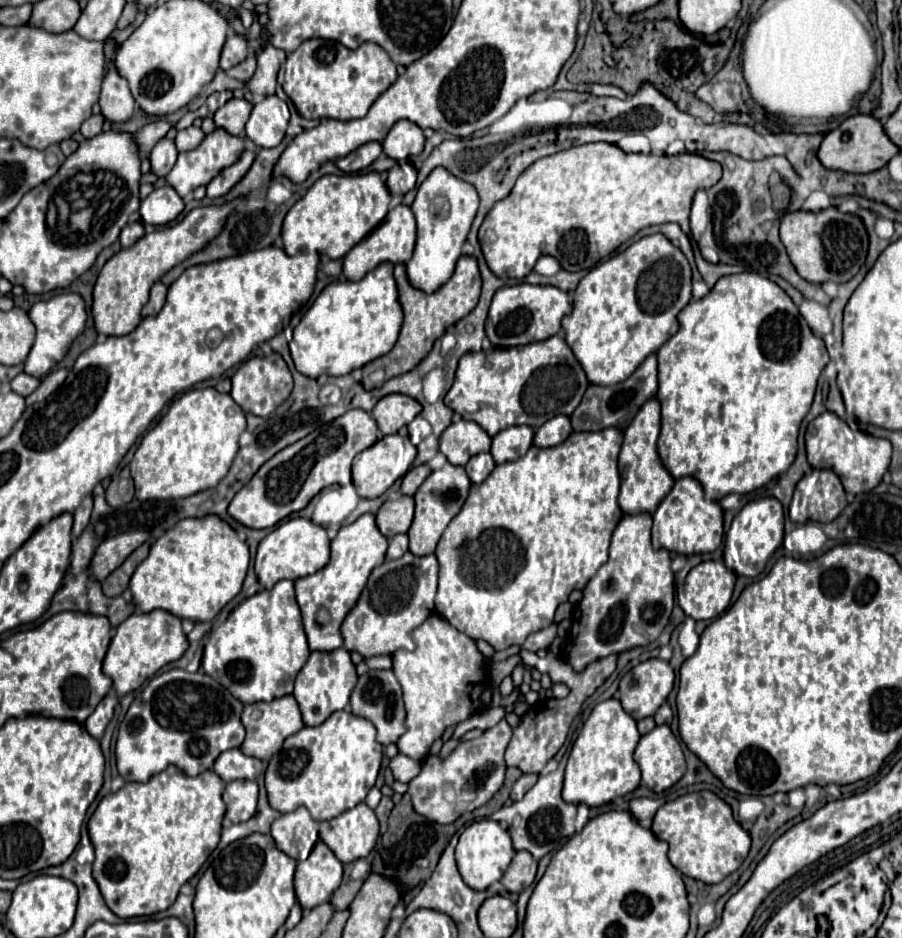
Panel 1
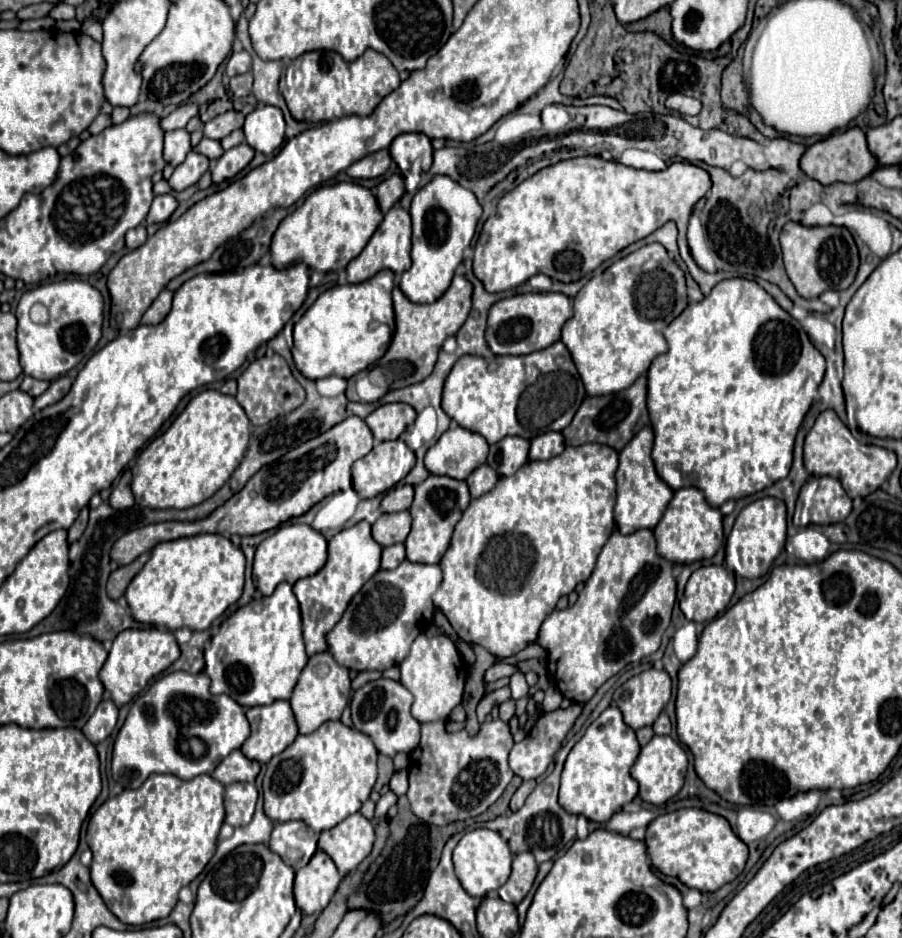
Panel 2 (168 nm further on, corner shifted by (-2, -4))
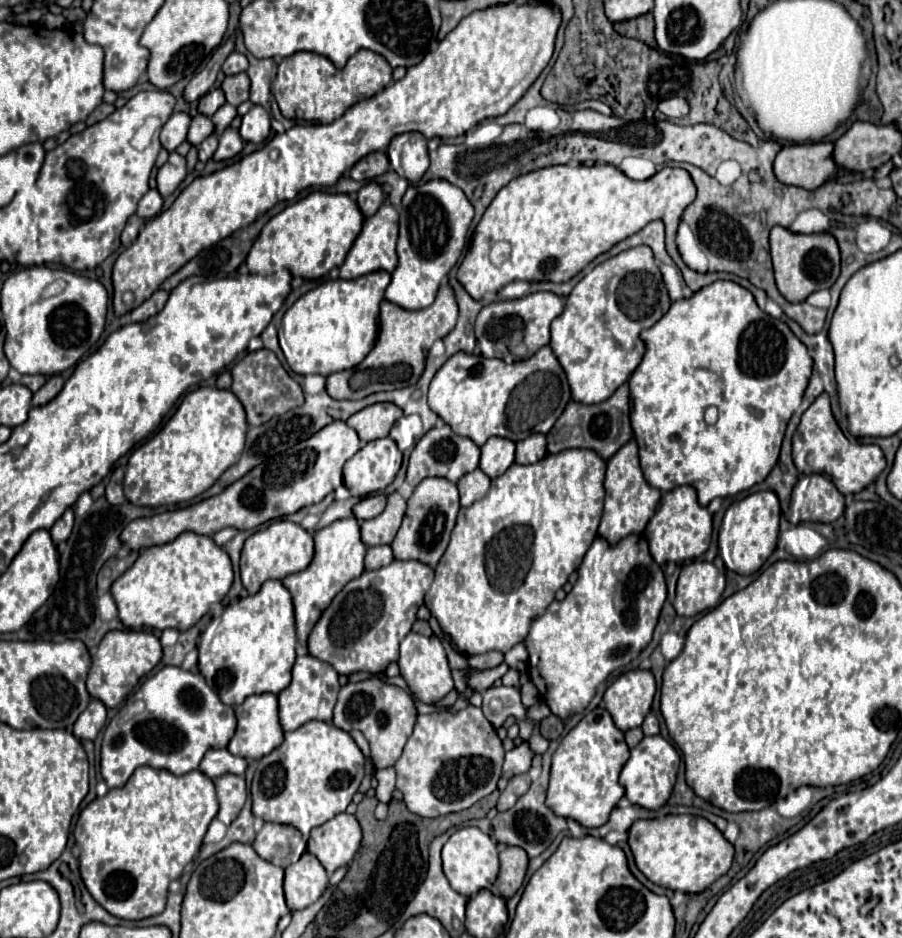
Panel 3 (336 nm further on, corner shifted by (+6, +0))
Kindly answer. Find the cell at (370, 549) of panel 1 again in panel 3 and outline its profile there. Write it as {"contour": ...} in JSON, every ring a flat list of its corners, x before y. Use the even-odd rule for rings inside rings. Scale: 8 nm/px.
{"contour":[[357,518,337,520,331,526,317,530,315,532,315,558,313,558,313,562,303,572,297,572,297,574,283,578,285,588,293,596,297,642,303,648,307,646,307,638,309,638,311,628,321,618,323,610,331,604,333,596,339,594,349,580,361,576,361,572,365,570,363,560,367,554,367,546,363,544,359,532,361,530,359,530]]}

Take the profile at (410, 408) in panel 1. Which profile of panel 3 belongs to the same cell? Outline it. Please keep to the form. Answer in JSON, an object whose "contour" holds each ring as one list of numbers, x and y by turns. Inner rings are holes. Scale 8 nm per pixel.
{"contour":[[391,402,373,404,353,414,347,424,357,430,361,442,371,442,389,436,391,426,403,416,403,410]]}

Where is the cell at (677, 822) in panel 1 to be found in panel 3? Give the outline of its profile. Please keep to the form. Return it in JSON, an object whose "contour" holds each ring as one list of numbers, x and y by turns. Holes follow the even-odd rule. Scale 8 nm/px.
{"contour":[[667,814,663,818,637,820,629,828,629,846,637,868,655,884,687,894,703,892,717,878,729,872,733,862,733,844,703,816]]}

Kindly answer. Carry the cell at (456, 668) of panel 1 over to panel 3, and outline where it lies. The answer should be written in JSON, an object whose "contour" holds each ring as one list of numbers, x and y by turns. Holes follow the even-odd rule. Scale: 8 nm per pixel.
{"contour":[[409,632,401,642,401,656,399,656,399,670,405,678,409,690,425,704,435,704,447,696,447,692,453,688,451,668,447,662,447,652,437,636,421,636,417,632]]}

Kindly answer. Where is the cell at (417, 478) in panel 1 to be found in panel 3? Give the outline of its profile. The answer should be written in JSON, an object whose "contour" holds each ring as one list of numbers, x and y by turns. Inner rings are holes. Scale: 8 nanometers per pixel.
{"contour":[[371,494,371,496,361,498,361,502,355,504,353,512,355,512,355,516,359,520,369,520,369,518,379,516,385,510,385,504,387,504,387,496,385,494]]}

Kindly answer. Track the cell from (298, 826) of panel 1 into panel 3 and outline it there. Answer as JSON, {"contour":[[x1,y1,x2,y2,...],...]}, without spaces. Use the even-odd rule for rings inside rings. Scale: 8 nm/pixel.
{"contour":[[267,822,261,832,257,834,253,848,257,850,257,854,281,868,287,868,289,864,297,862,299,856,305,852,307,842,301,836,301,832,297,832,297,828,289,826,289,824,273,824]]}

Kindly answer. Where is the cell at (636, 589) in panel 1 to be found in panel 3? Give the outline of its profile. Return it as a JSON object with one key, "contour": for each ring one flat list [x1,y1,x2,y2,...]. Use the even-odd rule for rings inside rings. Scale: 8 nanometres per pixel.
{"contour":[[629,534,619,544,609,546,597,536,579,566,579,578,563,600,553,600,545,614,533,620,525,646,529,652,529,678,537,686,541,700,553,714,565,718,569,712,581,712,597,692,597,686,619,666,629,664,651,642,661,606,667,596,665,576,659,564,649,556,645,536]]}

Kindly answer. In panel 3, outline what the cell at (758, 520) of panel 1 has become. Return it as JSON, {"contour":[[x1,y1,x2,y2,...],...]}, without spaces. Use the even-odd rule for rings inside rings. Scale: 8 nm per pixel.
{"contour":[[771,490,749,494,741,502,731,504,719,528,719,556,725,566,737,574,755,574,777,546,780,518,780,502]]}

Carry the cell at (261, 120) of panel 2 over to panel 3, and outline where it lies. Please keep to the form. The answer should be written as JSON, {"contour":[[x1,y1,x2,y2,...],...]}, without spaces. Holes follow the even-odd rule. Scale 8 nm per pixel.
{"contour":[[253,106,241,122,239,134,245,142,253,142,253,144,263,144,269,134,271,134,271,118,265,108,261,106]]}

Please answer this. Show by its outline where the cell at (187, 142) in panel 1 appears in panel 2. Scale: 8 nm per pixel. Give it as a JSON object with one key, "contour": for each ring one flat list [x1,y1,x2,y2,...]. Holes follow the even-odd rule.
{"contour":[[203,138,203,140,199,142,199,146,195,148,195,152,203,154,203,156,211,158,211,162,215,162,215,160,223,154,223,148,221,148,219,140,209,140,209,138]]}

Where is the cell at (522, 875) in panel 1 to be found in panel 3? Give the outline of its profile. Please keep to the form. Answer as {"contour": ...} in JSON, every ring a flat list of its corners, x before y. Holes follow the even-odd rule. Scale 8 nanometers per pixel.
{"contour":[[503,846,499,852,499,862,501,862,501,872,492,890,496,896,501,896,507,900,511,898,523,884,525,872,527,872,527,854,523,848,517,846]]}

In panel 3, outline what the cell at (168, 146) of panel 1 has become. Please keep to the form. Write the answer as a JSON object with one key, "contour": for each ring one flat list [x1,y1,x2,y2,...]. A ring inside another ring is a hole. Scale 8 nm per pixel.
{"contour":[[185,112,171,114,171,118,165,122,165,126,161,130,161,146,167,152,175,152,175,148,187,138,189,124,191,124,189,114,185,114]]}

